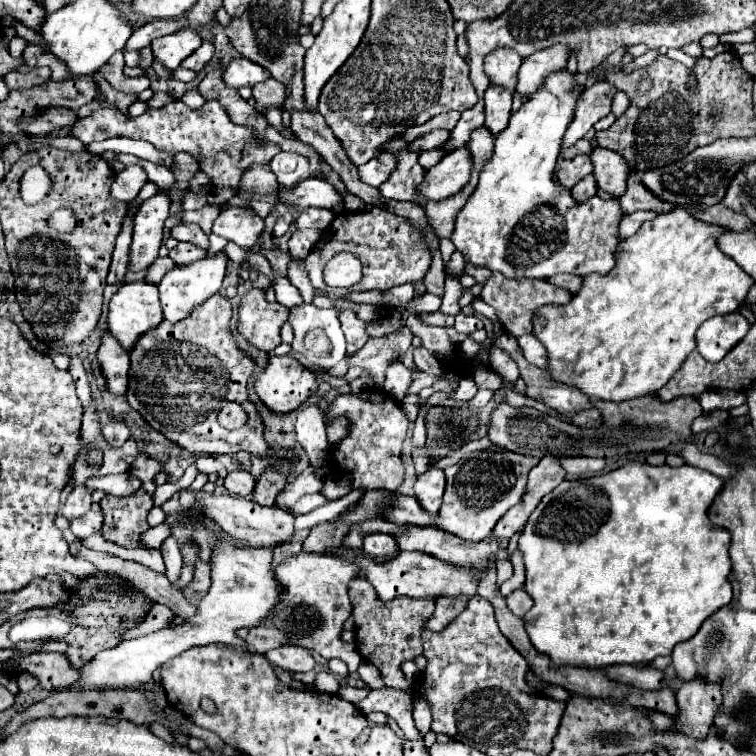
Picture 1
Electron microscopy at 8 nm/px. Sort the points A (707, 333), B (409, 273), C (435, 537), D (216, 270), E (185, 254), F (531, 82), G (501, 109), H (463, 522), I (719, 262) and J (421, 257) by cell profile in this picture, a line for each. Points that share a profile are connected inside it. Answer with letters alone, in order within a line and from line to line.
A
B J
C
D
E
F
G
H
I

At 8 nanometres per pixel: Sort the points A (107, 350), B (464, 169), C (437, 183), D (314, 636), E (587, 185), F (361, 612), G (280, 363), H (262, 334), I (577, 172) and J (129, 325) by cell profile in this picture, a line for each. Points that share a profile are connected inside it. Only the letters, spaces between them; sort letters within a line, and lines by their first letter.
A
B C
D
E
F
G
H
I
J

